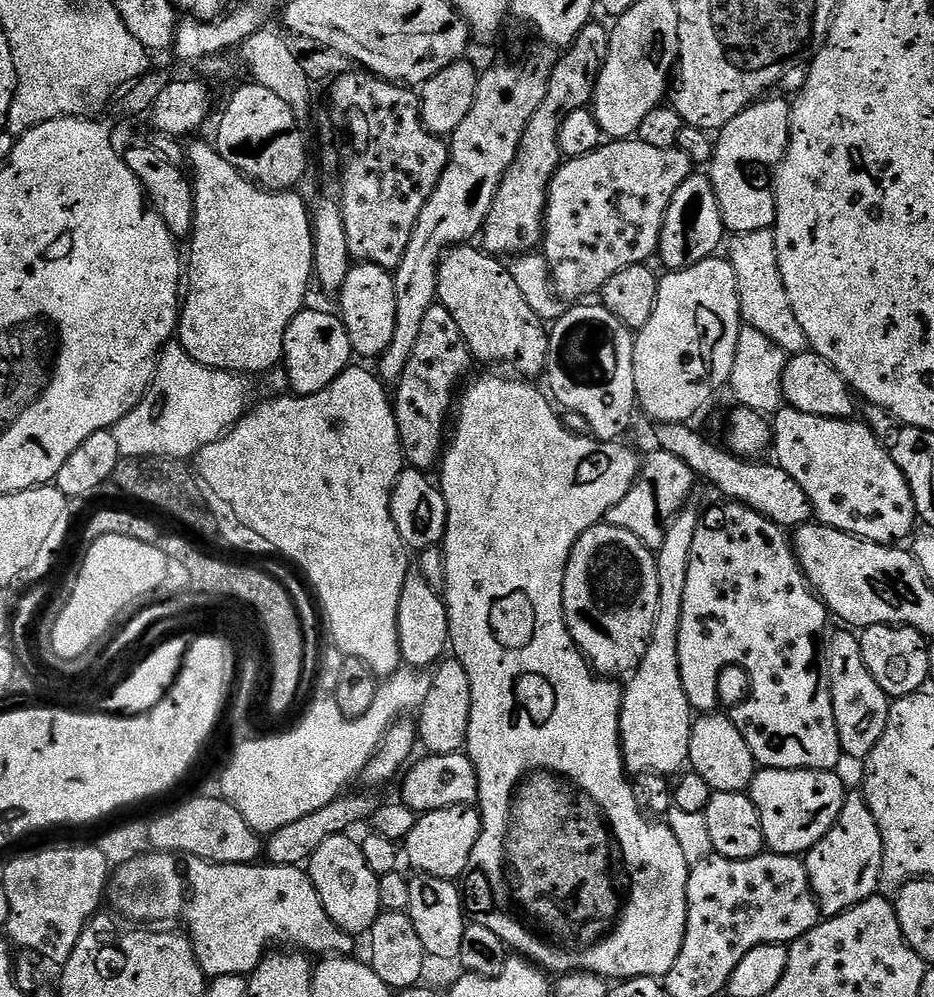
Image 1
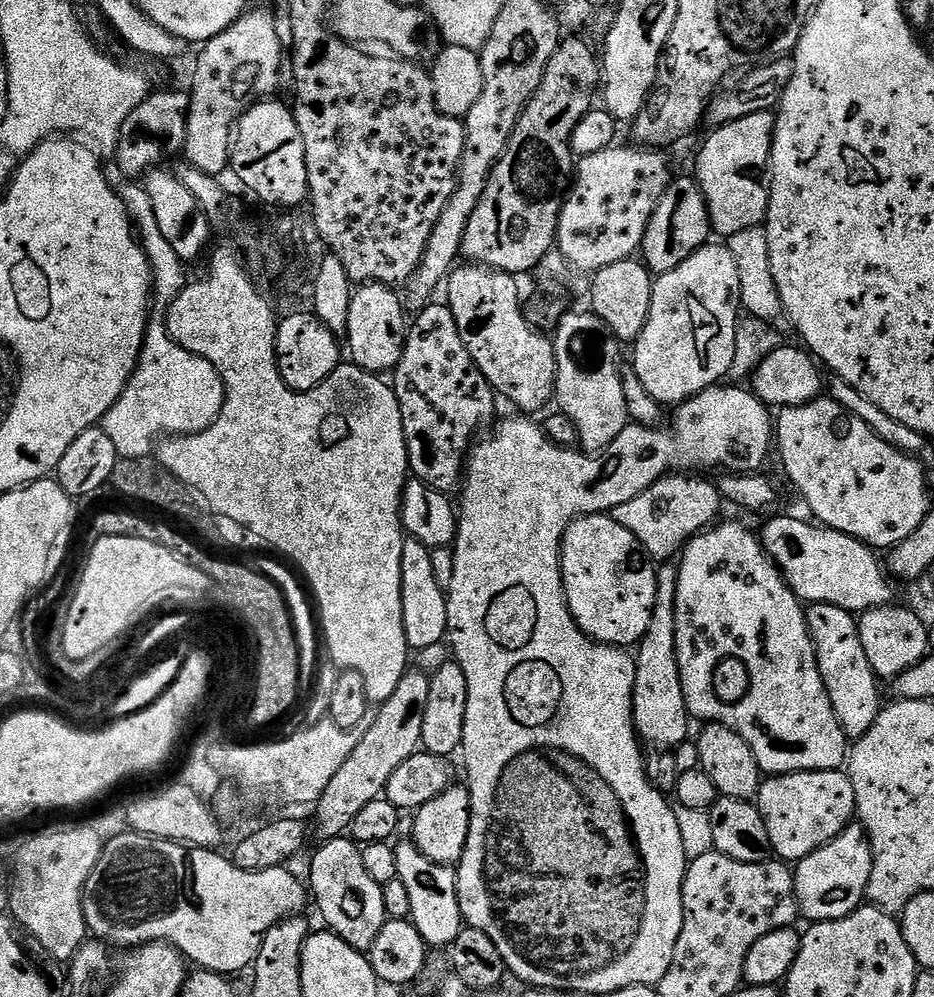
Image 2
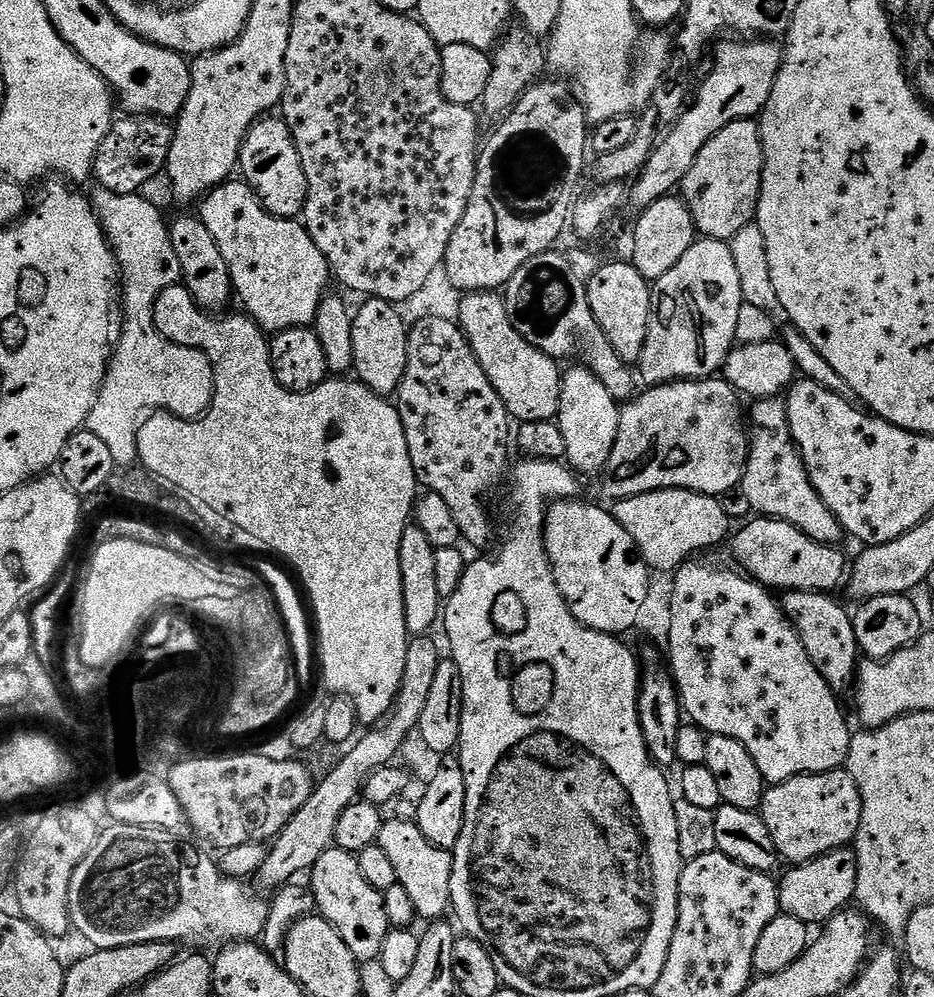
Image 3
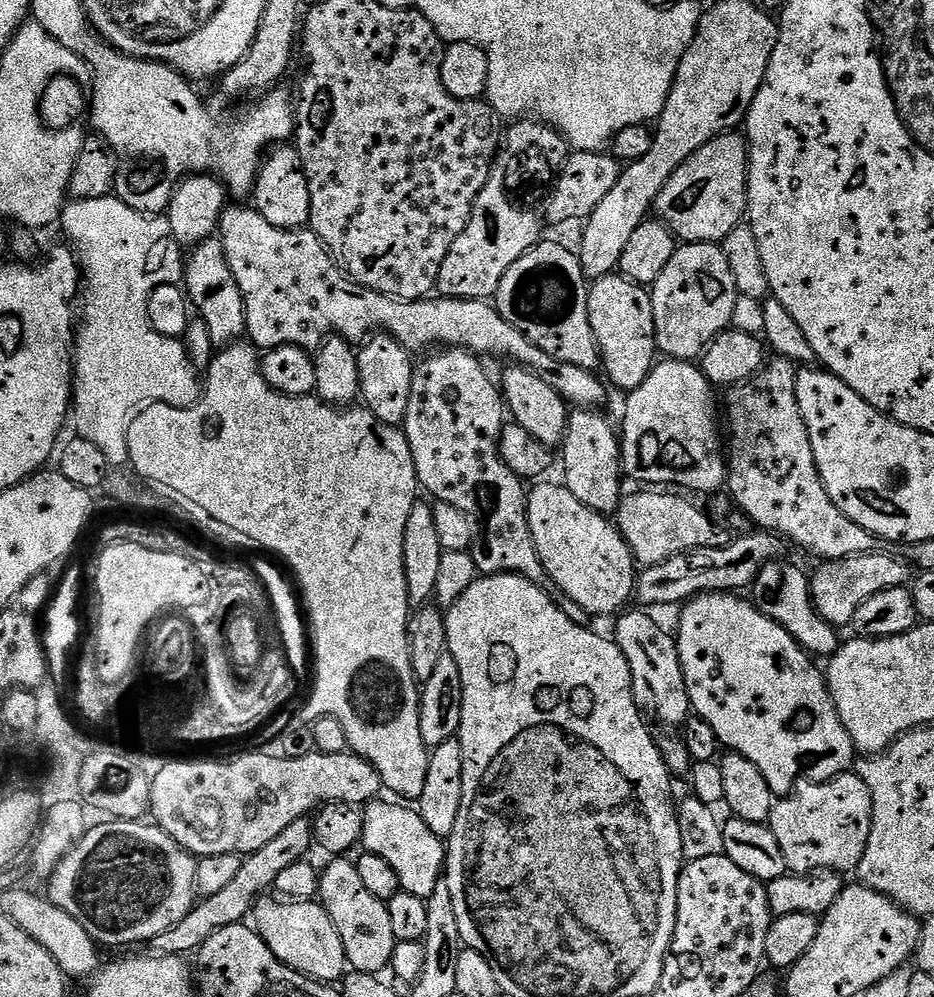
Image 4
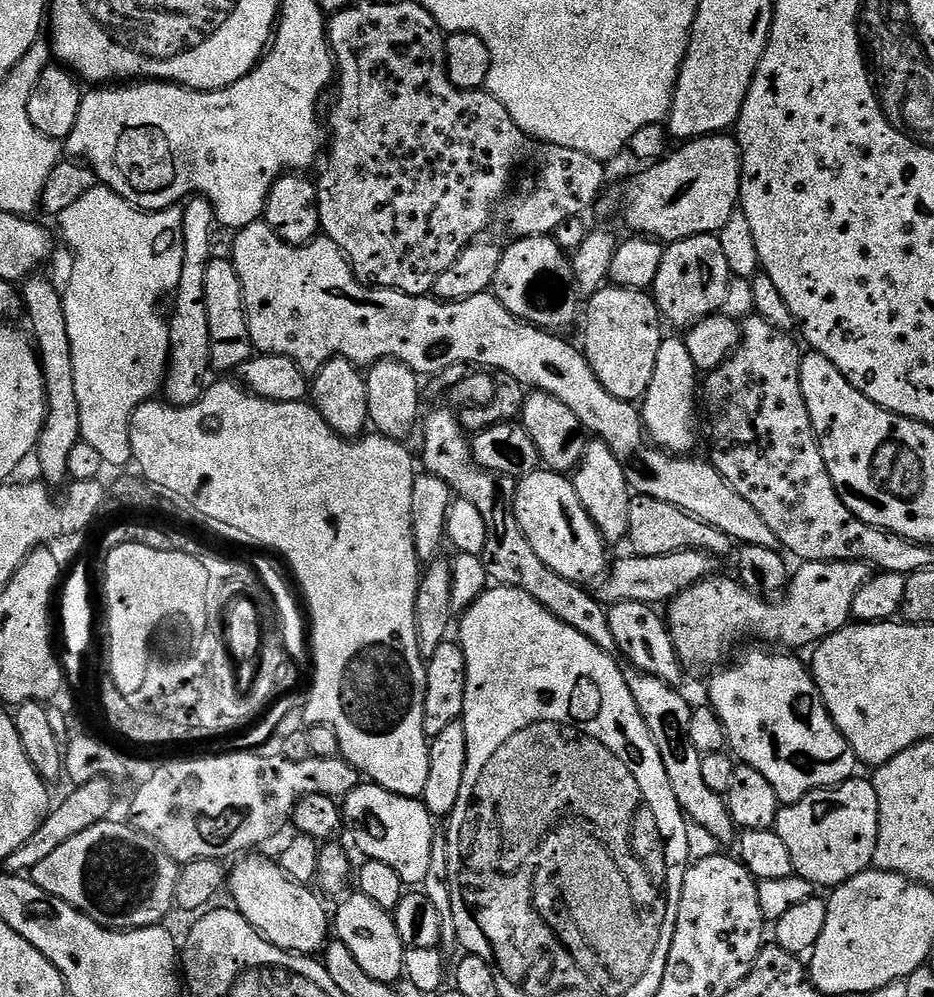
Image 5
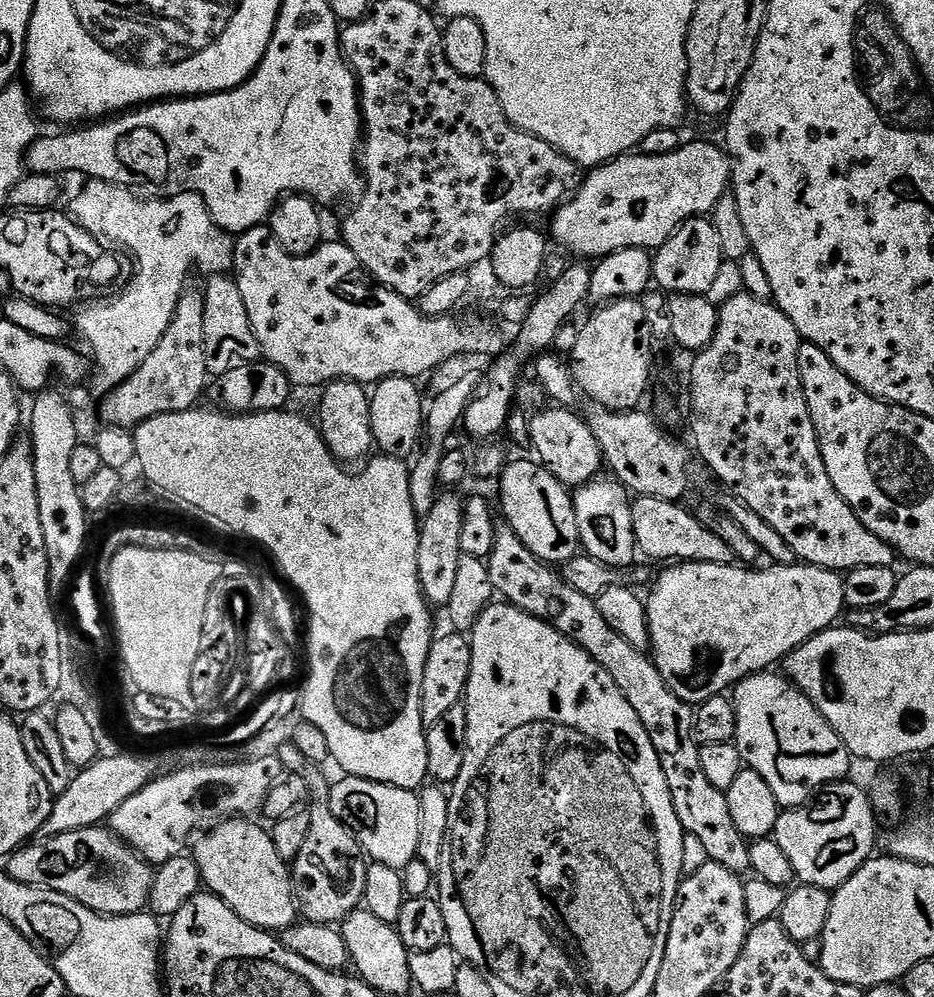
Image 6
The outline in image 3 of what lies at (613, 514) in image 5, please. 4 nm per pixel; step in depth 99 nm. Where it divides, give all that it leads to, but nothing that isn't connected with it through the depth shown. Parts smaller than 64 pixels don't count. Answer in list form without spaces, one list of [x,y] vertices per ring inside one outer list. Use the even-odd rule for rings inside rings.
[[[577,366],[563,373],[560,381],[560,415],[558,425],[565,438],[565,457],[577,473],[601,472],[608,466],[608,459],[614,450],[614,442],[618,438],[618,426],[620,425],[621,405],[606,390],[604,383],[586,367]]]

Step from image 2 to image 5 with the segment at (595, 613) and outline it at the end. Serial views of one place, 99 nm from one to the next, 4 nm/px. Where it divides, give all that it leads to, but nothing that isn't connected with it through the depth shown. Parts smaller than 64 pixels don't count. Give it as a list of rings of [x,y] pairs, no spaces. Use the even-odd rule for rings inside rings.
[[[537,470],[519,477],[512,509],[518,518],[518,526],[522,526],[522,534],[526,534],[530,546],[534,546],[534,554],[538,554],[554,574],[562,574],[562,578],[575,584],[588,586],[609,567],[609,545],[600,537],[590,514],[586,514],[575,483],[567,475]]]

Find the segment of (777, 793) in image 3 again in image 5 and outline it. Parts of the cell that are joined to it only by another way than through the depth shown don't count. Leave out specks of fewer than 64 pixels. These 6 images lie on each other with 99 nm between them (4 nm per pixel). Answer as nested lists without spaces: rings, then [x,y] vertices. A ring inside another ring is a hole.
[[[860,779],[843,780],[833,788],[819,788],[817,792],[806,794],[798,802],[783,805],[776,816],[774,831],[778,838],[782,838],[782,842],[786,842],[786,850],[790,850],[793,873],[806,878],[813,886],[820,887],[821,884],[825,890],[831,890],[872,864],[874,846],[878,842],[878,794],[874,794],[871,779]]]

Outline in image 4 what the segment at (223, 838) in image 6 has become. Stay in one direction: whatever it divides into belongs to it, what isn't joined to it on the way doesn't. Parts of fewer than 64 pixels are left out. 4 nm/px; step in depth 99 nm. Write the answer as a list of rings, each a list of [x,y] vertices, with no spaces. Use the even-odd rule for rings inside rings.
[[[268,899],[257,900],[254,924],[273,954],[286,966],[315,980],[343,981],[349,967],[348,955],[344,953],[342,938],[334,926],[332,915],[324,909],[324,905],[310,900],[281,902],[279,899]]]

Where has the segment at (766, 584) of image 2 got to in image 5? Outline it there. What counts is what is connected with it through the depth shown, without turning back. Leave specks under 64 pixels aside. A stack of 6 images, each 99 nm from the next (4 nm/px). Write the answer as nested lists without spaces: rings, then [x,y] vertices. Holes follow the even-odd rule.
[[[756,646],[753,652],[746,653],[737,664],[729,663],[720,668],[711,677],[713,680],[708,684],[706,696],[707,703],[712,705],[718,718],[722,718],[731,755],[740,764],[749,764],[758,770],[758,774],[762,774],[762,778],[774,786],[774,794],[781,805],[793,804],[806,794],[817,792],[819,788],[833,788],[843,780],[853,779],[858,769],[854,750],[830,718],[809,665],[805,661],[803,664],[796,656],[799,655]]]

